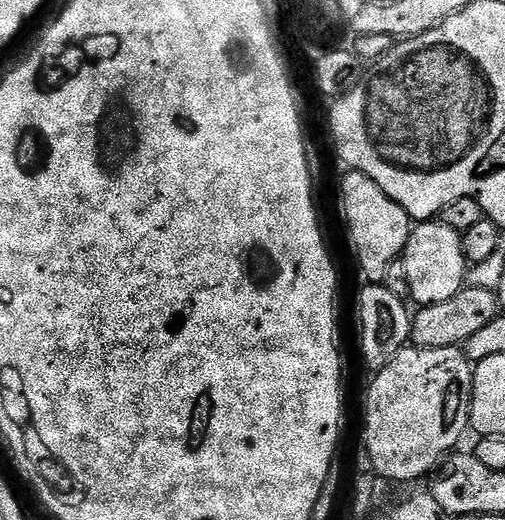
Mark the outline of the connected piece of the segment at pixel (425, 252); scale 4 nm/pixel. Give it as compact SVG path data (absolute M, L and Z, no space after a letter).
M420 220L413 225L412 235L406 244L402 260L406 264L406 280L410 284L411 301L416 301L417 307L430 304L442 304L442 300L450 300L466 286L466 275L469 263L464 256L464 240L461 231L447 226L439 220Z

